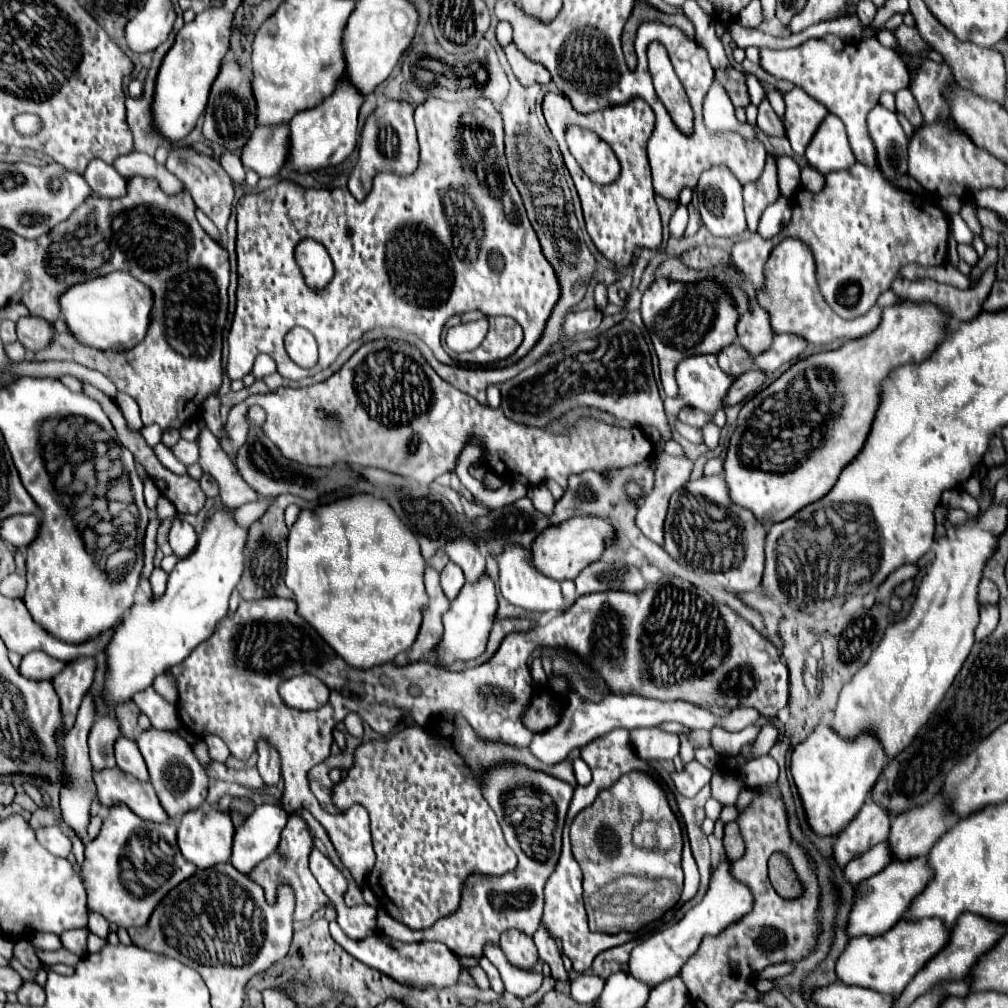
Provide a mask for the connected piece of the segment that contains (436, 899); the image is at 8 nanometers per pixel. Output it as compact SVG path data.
M441 717L433 731L411 725L395 733L391 739L359 745L354 752L353 767L349 769L347 777L333 787L331 795L339 813L345 813L353 803L367 807L371 815L373 849L377 855L369 875L375 881L369 881L369 885L375 885L383 895L381 901L387 903L387 913L409 929L427 929L437 919L453 913L459 907L459 895L467 875L503 875L518 863L515 853L503 837L493 809L483 799L473 773L465 767L465 759L453 747L437 745L431 739L431 735L453 737L453 731L453 717Z

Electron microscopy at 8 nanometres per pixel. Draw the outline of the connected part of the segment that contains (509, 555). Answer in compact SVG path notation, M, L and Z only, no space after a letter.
M507 547L499 557L499 573L501 573L501 593L503 597L529 611L529 613L545 613L545 611L563 611L567 609L565 607L565 601L563 601L563 595L561 595L561 587L557 581L553 579L547 579L543 577L539 571L535 571L529 563L529 551L523 549L523 547Z

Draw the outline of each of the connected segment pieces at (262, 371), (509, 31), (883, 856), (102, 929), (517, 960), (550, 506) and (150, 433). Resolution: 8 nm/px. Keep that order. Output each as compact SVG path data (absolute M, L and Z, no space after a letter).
M259 355L255 359L255 365L253 365L253 375L259 379L259 377L267 377L271 373L277 371L277 365L273 359L269 359L269 355Z
M501 21L501 23L497 25L497 39L499 39L499 45L505 47L505 45L511 41L511 37L513 37L513 27L511 27L507 21Z
M879 843L877 847L869 849L865 855L853 859L845 869L843 875L851 885L857 885L859 881L879 873L883 867L889 865L889 851L885 851L885 843Z
M89 909L87 913L89 913L89 923L87 923L89 931L95 933L95 935L99 935L99 937L107 937L107 933L109 933L109 923L107 923L107 919L105 919L103 915L91 911L91 909Z
M505 931L505 935L501 935L501 951L517 969L529 971L539 961L533 939L521 935L521 931Z
M541 485L541 487L529 487L527 497L533 501L533 505L535 505L535 509L537 509L537 511L541 511L541 513L543 513L543 515L547 515L547 517L551 517L551 515L553 515L555 499L553 499L551 491L547 491L547 487L545 487L545 485Z
M149 425L149 427L143 427L141 429L141 435L143 435L143 439L151 445L151 447L155 447L159 441L161 441L161 429L159 427L155 427L155 425Z

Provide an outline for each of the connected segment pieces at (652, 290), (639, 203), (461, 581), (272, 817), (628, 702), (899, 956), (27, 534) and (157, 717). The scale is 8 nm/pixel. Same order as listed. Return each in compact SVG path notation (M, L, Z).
M659 277L643 293L641 315L659 357L661 383L667 397L679 397L675 369L681 359L701 353L719 353L723 347L737 341L737 305L731 291L719 285L715 279L683 283Z
M547 91L545 97L551 97L551 107L549 107L549 111L543 111L543 115L545 115L545 119L549 119L547 125L551 123L549 129L555 137L555 141L559 143L559 149L563 153L563 159L565 159L569 173L573 167L577 167L577 175L579 175L581 167L577 165L577 161L569 153L567 143L561 145L559 127L555 127L555 121L561 121L561 125L583 123L585 127L591 127L609 145L613 145L613 151L623 165L621 177L615 183L597 187L597 191L577 191L581 205L583 205L583 215L585 215L589 237L595 241L595 247L603 253L603 257L607 257L611 261L615 271L623 271L631 265L633 253L637 249L643 249L643 247L657 249L661 245L661 219L659 219L659 211L655 205L655 197L653 197L655 191L653 191L651 167L649 167L649 159L647 159L647 141L651 137L653 123L655 123L653 109L647 105L647 101L643 101L641 97L635 97L623 105L605 107L605 109L599 109L599 111L585 115L585 113L575 111L571 107L569 99L565 99L561 93Z
M447 563L445 569L441 571L441 589L449 599L455 599L461 591L461 587L465 585L465 577L463 571L455 565L455 563Z
M257 805L237 829L231 863L241 873L251 873L257 863L277 851L289 813L279 805Z
M575 693L567 695L567 705L563 709L563 715L557 723L557 727L551 727L545 733L537 733L531 741L531 751L545 763L553 765L563 761L575 747L585 747L593 739L613 731L613 729L637 729L637 727L657 727L667 721L677 721L689 729L711 729L713 725L721 725L727 731L741 731L747 725L753 725L761 713L755 707L737 707L731 709L727 717L715 717L711 711L701 709L697 705L685 703L685 701L659 701L659 699L647 699L639 695L605 695L601 701L585 701Z
M929 917L919 921L901 919L887 933L877 937L857 937L851 939L841 957L837 959L835 973L845 985L859 985L883 995L899 995L905 985L915 977L915 973L939 951L949 939L949 931L943 927L941 919Z
M13 515L1 525L1 537L17 547L27 547L37 539L41 519L37 515Z
M153 687L137 693L133 697L137 707L151 719L151 725L157 729L179 729L181 721L177 719L177 709L169 701L161 699Z

